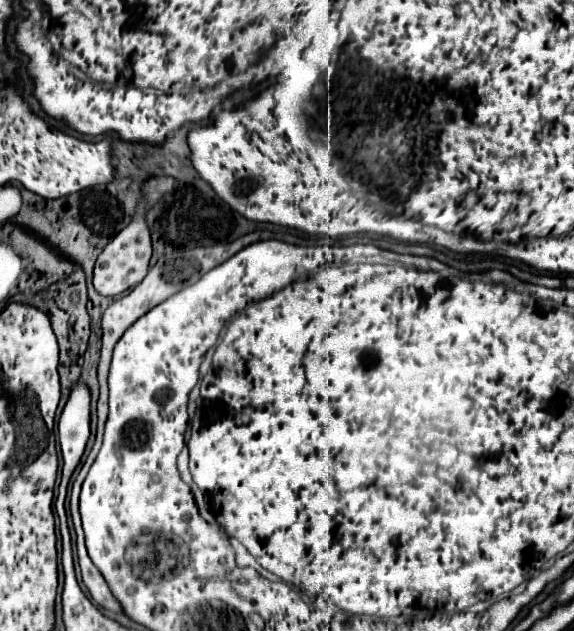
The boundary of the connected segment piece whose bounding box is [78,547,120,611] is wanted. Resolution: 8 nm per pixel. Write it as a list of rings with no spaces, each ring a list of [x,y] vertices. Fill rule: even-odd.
[[[78,547],[78,563],[80,563],[80,571],[82,571],[82,581],[84,581],[86,589],[90,591],[92,599],[108,611],[120,611],[120,605],[118,605],[118,601],[114,601],[104,577],[100,575],[100,571],[90,561],[86,547]]]

